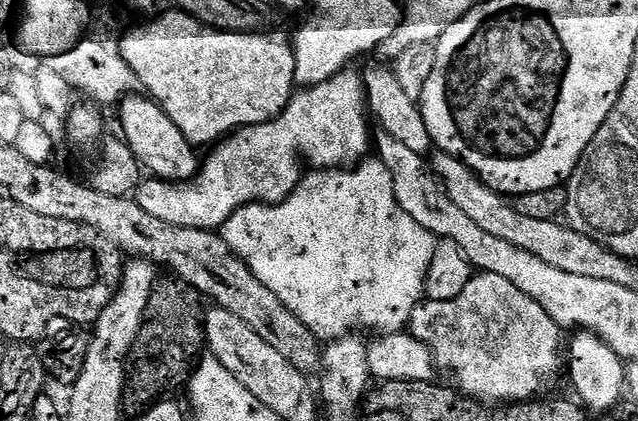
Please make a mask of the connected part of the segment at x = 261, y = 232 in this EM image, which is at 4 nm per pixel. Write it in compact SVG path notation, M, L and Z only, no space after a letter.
M359 163L354 167L341 169L308 172L308 177L306 174L282 201L245 205L236 210L221 226L223 241L228 245L226 248L247 266L249 272L275 296L276 300L282 303L284 308L290 310L290 313L302 323L308 334L312 333L315 337L324 337L323 341L327 343L357 330L355 328L358 325L364 325L367 329L375 329L378 325L385 324L387 317L407 319L420 300L421 284L426 276L427 264L433 252L431 234L424 231L417 223L413 223L413 219L409 219L409 215L405 215L401 211L401 207L391 194L388 178L381 172L380 166L378 164L375 164L376 166L363 164Z

